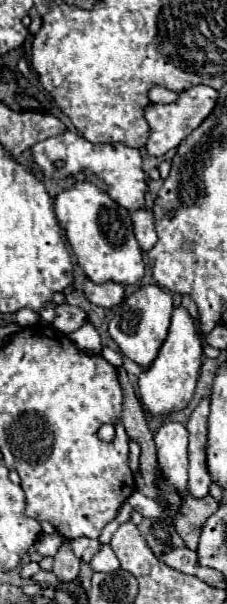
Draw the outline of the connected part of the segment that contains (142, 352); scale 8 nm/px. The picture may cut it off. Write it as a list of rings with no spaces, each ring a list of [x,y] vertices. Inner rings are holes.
[[[156,284],[142,286],[132,296],[128,296],[124,304],[114,312],[114,318],[110,320],[108,326],[110,336],[120,346],[124,356],[146,368],[154,360],[154,354],[158,354],[158,346],[162,346],[162,342],[166,340],[172,310],[174,310],[174,302],[168,290]]]

